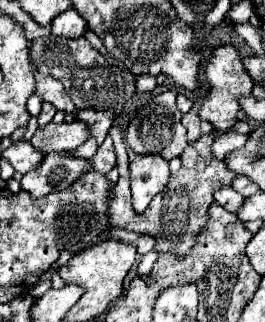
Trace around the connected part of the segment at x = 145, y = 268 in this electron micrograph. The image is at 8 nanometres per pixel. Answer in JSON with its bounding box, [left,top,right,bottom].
[137,251,158,277]

